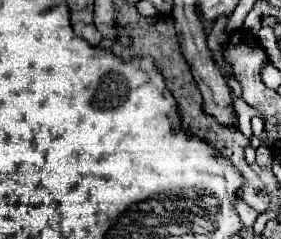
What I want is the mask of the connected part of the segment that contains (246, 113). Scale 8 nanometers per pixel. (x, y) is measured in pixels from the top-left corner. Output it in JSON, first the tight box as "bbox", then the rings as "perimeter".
{"bbox":[231,92,256,137],"perimeter":[[[231,92],[234,102],[234,108],[238,115],[238,129],[247,137],[252,136],[251,119],[256,113],[253,109],[247,105],[241,98],[236,97]]]}

